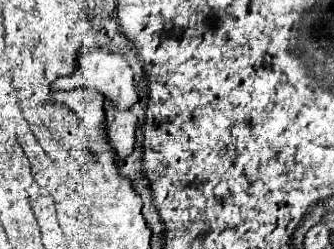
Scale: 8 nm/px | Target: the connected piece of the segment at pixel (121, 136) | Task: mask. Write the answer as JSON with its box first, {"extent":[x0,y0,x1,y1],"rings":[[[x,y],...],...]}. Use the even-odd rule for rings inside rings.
{"extent":[106,106,138,164],"rings":[[[106,106],[106,118],[108,118],[108,140],[116,150],[118,156],[118,164],[122,164],[122,160],[132,154],[134,150],[134,140],[136,140],[136,126],[138,126],[138,118],[130,112],[118,112],[114,106]]]}

